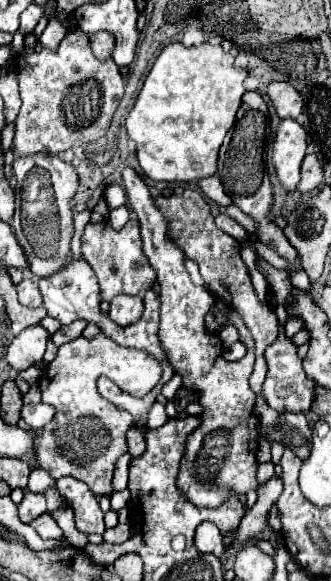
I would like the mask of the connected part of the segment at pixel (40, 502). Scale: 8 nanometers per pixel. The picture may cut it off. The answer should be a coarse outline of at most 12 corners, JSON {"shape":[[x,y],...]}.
{"shape":[[26,492],[17,506],[20,520],[28,524],[47,512],[44,494]]}

